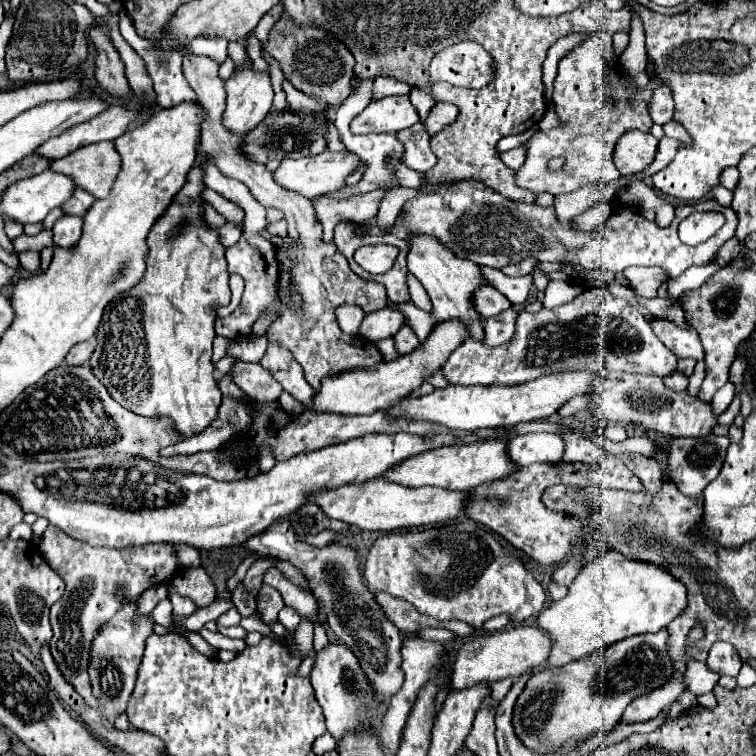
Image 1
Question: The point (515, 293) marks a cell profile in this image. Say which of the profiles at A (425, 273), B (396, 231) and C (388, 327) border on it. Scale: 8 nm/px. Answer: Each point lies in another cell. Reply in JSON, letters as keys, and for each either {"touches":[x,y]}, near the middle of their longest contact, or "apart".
{"A":{"touches":[483,276]},"B":{"touches":[490,267]},"C":"apart"}

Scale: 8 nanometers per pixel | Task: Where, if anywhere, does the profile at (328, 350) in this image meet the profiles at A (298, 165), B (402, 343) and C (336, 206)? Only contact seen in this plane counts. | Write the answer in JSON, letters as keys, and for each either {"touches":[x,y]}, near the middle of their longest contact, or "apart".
{"A":{"touches":[290,189]},"B":"apart","C":{"touches":[321,223]}}

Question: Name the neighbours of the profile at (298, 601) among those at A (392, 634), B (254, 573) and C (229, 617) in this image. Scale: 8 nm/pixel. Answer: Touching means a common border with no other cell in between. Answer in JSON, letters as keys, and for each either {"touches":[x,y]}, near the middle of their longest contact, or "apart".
{"A":{"touches":[315,601]},"B":{"touches":[265,572]},"C":"apart"}

